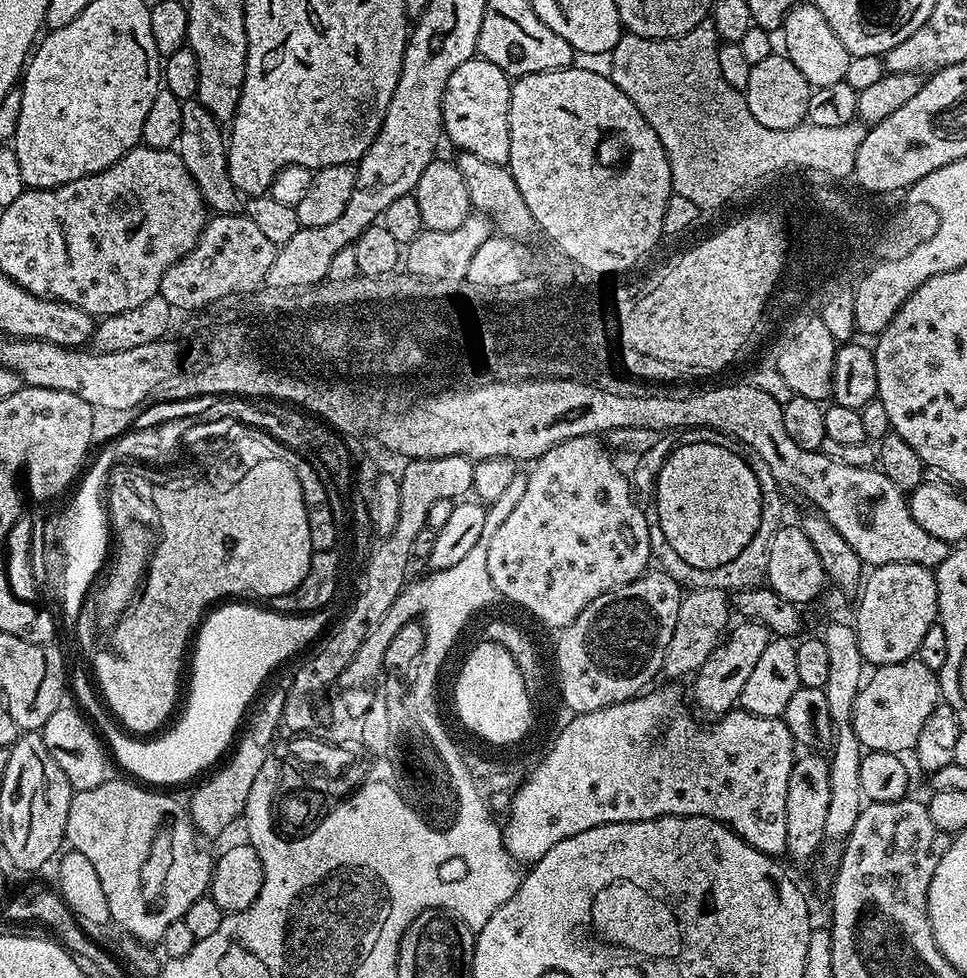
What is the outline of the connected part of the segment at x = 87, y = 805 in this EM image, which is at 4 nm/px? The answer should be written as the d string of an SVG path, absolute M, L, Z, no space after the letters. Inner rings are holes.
M106 778L90 790L76 792L70 802L70 814L66 814L64 834L71 851L86 854L94 865L110 906L111 923L117 924L131 939L156 946L166 926L183 920L192 903L209 891L214 856L200 845L201 837L181 801L179 804L168 796L159 796L156 793L159 791L151 787L128 780Z

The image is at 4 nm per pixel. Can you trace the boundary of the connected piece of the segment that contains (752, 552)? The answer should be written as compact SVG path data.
M768 471L768 477L755 475L755 480L760 488L760 522L759 529L755 532L754 538L745 546L739 554L730 562L723 563L722 566L712 568L700 568L690 566L688 562L682 564L682 574L674 574L672 579L678 578L681 588L687 591L698 589L722 589L725 592L744 591L761 587L766 581L770 566L771 549L774 546L774 538L777 537L778 530L782 527L784 520L784 502L782 500L781 487L774 478L773 471Z

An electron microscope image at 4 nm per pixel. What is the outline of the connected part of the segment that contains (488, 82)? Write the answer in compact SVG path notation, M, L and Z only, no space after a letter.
M473 58L462 62L450 82L440 105L442 106L442 132L453 144L453 149L469 152L486 162L507 165L510 158L510 134L508 133L508 111L513 81L494 62Z

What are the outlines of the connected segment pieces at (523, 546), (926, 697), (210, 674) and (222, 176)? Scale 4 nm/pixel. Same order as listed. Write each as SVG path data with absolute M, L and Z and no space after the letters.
M596 436L570 438L546 450L529 467L532 469L527 469L526 490L518 506L490 538L486 570L490 570L490 582L497 593L537 616L548 628L563 630L594 598L602 598L602 594L649 571L653 557L645 509L632 501L633 485L612 465L611 458L603 439Z
M918 658L882 665L863 681L853 704L854 734L867 751L886 751L897 754L911 753L918 736L936 706L941 703L940 678Z
M228 602L220 606L225 606L225 608L217 607L215 610L209 611L195 633L194 647L190 652L192 681L188 684L188 701L185 702L184 708L182 704L178 712L178 716L183 718L184 724L173 723L169 727L169 732L161 731L155 738L148 738L148 748L144 748L144 738L138 738L135 744L120 744L120 736L116 736L116 751L112 756L115 762L120 763L126 771L133 772L133 774L128 774L135 777L137 781L148 786L180 784L183 780L190 779L191 776L199 777L201 775L199 772L203 768L211 769L229 751L250 705L257 699L258 693L261 691L260 683L287 656L294 655L303 644L311 645L325 631L325 613L323 611L315 611L311 614L280 615L273 610L263 612L260 608L247 608L244 604L247 603Z
M195 98L185 99L182 102L182 125L179 130L179 138L176 143L176 151L182 158L183 165L194 178L199 192L204 198L205 205L219 215L233 215L241 208L240 194L230 182L228 174L227 143L224 132L220 130L219 121L199 100Z

